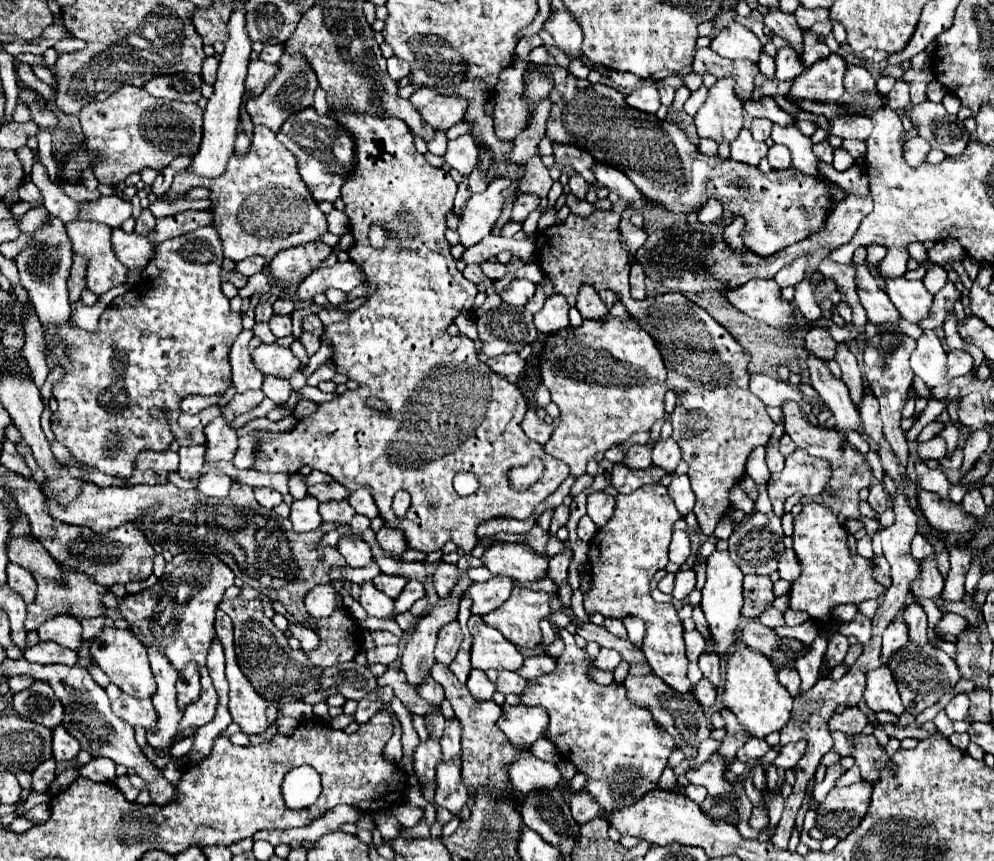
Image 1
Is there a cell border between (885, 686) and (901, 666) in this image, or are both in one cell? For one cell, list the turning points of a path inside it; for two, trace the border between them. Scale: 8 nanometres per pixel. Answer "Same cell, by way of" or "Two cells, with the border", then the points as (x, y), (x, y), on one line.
Two cells, with the border (887, 665), (892, 671), (892, 676), (899, 688), (900, 698), (904, 705), (904, 711), (899, 717)

